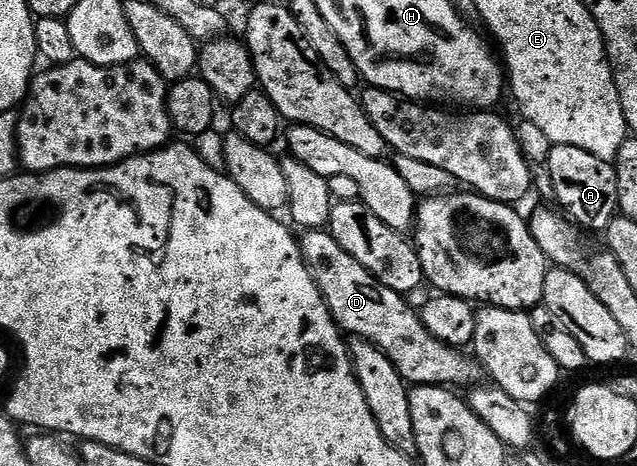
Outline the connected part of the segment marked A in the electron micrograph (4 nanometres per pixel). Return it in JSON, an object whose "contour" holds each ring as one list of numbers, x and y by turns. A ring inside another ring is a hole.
{"contour":[[554,145,547,172,549,185,558,203,562,205,560,208,564,216,582,230,604,231,611,219,618,216,617,171,610,162,595,159,595,155,591,155,591,151,583,151,583,147]]}

